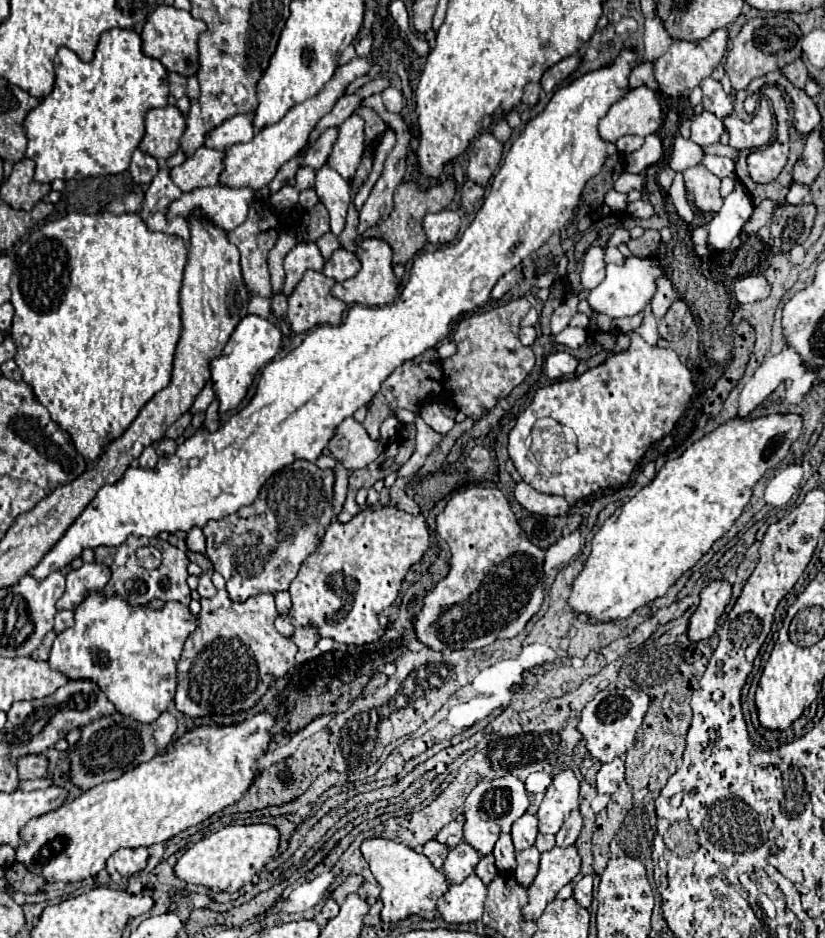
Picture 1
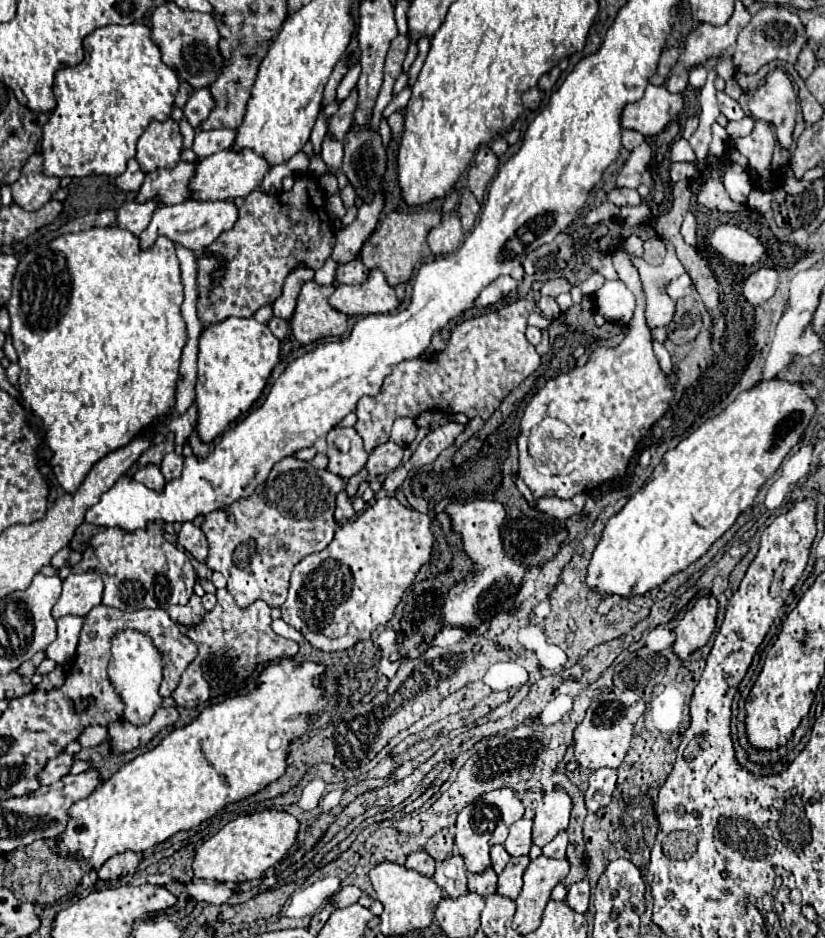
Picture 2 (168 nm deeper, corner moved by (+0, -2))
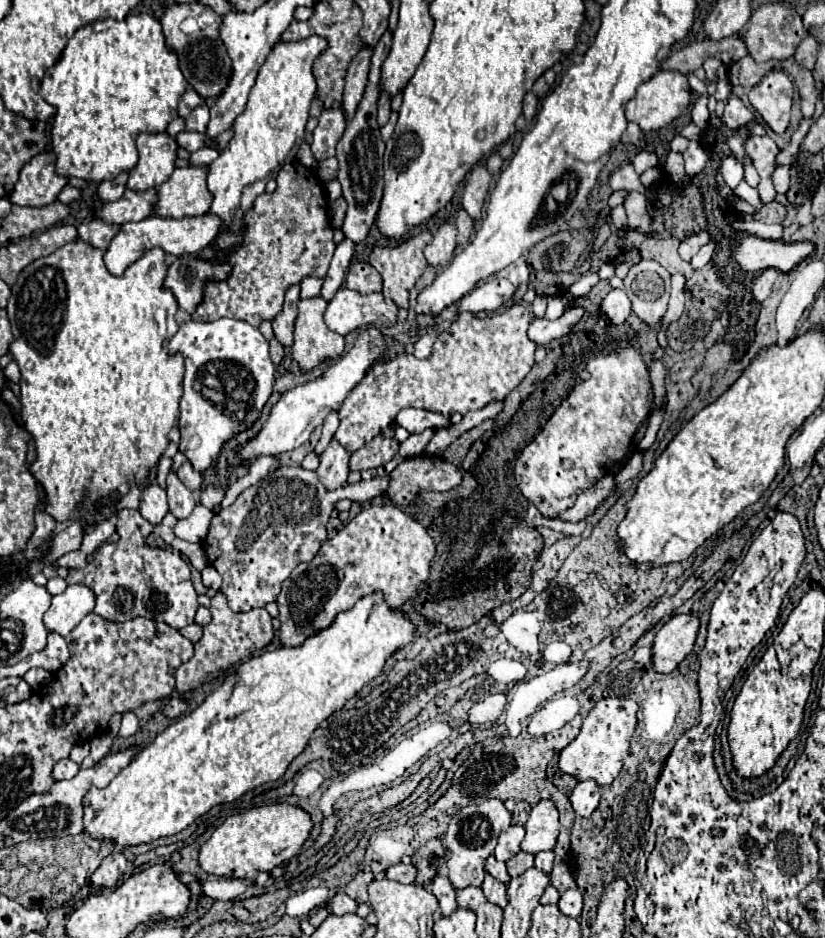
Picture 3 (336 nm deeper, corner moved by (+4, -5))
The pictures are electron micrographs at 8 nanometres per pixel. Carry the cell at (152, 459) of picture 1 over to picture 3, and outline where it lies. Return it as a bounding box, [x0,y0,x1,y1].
[140,483,168,525]

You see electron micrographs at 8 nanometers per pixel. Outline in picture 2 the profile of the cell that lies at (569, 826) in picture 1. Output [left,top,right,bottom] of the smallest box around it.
[542,832,568,858]

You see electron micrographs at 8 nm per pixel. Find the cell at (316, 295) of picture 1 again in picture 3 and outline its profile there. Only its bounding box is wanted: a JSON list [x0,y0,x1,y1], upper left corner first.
[292,297,344,371]

